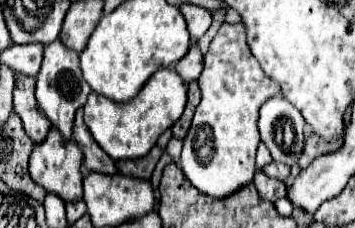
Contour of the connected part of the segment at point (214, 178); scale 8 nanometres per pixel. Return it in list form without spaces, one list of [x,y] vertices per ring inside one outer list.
[[[224,22],[210,42],[210,48],[204,56],[204,72],[198,78],[198,86],[202,90],[202,100],[196,108],[192,126],[184,138],[182,146],[182,156],[180,156],[180,168],[184,176],[204,194],[210,194],[212,198],[224,198],[238,188],[244,186],[244,182],[252,182],[254,176],[254,158],[256,158],[256,148],[260,146],[260,132],[258,132],[258,110],[260,106],[276,96],[280,92],[280,86],[270,80],[254,54],[250,54],[250,46],[246,46],[246,24],[244,22]]]

